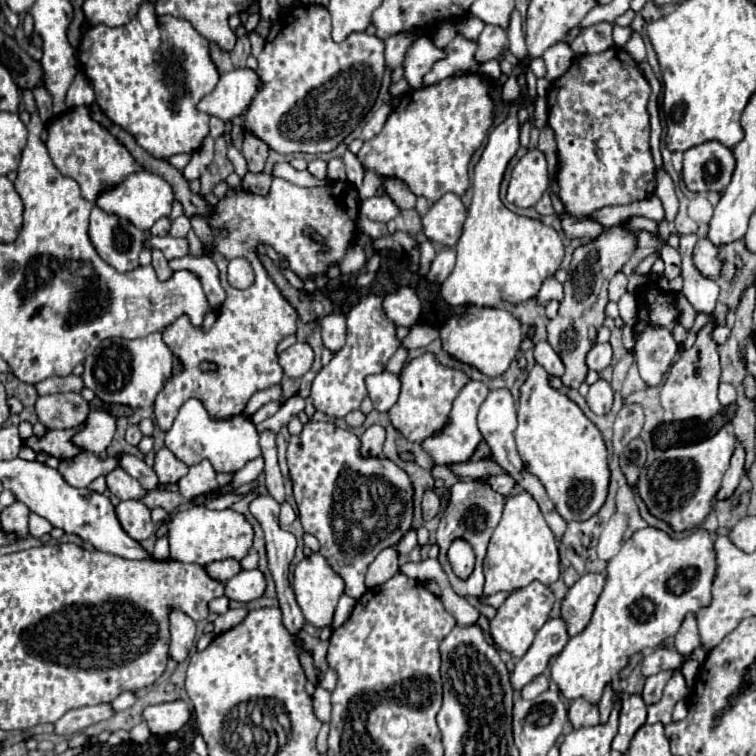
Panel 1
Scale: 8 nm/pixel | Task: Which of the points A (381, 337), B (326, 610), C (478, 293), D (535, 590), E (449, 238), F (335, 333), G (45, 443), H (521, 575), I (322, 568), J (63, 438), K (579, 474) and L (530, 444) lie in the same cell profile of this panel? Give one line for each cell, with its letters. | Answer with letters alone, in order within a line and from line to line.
A
B I
C
D
E
F
G J
H
K L

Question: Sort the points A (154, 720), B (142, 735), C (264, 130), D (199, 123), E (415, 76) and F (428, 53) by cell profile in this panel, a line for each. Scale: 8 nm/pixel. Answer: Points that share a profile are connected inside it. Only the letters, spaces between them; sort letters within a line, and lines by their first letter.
A
B
C
D
E F

